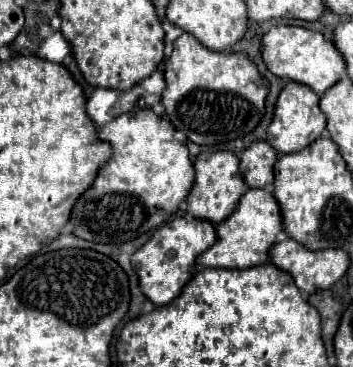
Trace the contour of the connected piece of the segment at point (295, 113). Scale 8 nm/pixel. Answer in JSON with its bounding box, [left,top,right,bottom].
[265,81,327,153]

